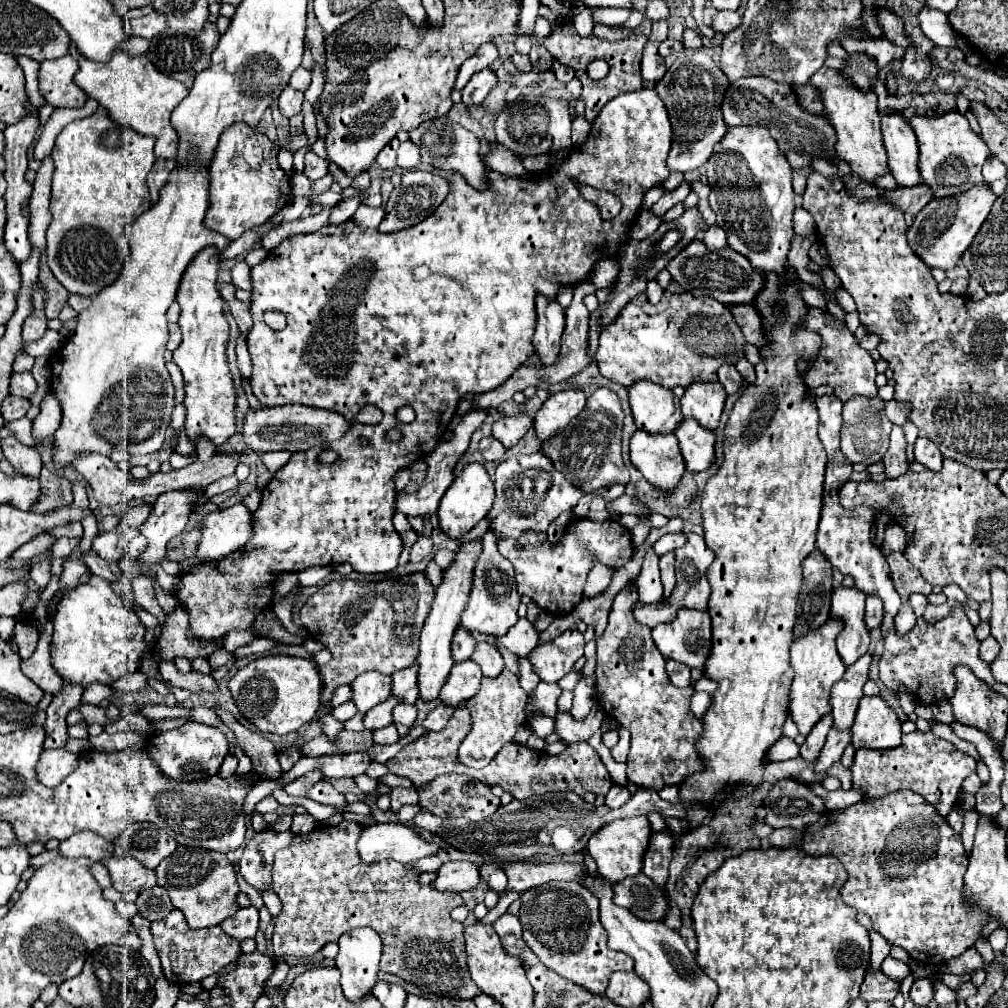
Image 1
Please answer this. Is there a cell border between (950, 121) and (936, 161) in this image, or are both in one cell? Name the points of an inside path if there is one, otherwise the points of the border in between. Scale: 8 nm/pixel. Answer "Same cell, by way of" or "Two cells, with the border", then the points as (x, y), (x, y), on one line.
Same cell, by way of (939, 141)

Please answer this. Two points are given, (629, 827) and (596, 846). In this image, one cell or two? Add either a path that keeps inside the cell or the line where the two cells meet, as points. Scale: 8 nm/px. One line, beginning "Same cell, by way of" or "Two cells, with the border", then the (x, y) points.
Same cell, by way of (612, 835)

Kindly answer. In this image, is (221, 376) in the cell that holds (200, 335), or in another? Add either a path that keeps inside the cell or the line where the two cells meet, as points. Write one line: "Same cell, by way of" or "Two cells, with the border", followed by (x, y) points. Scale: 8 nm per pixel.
Same cell, by way of (202, 370)

